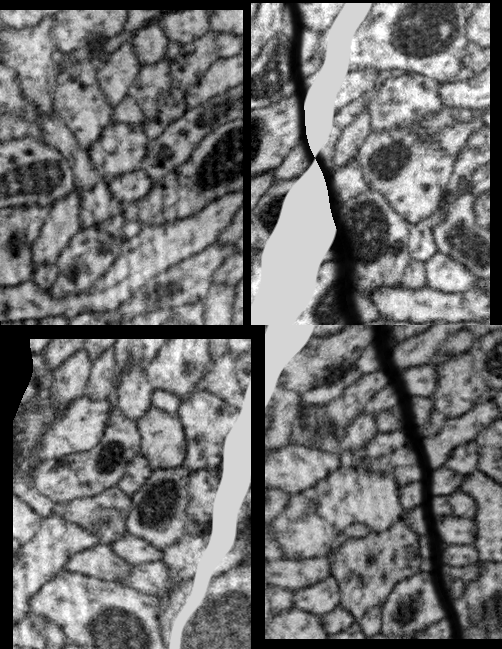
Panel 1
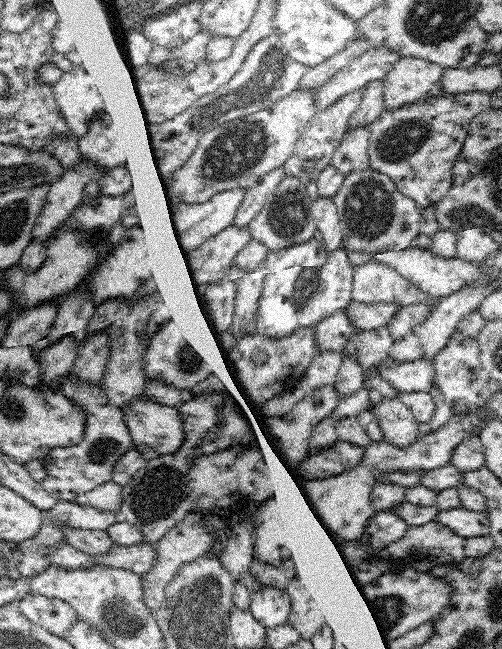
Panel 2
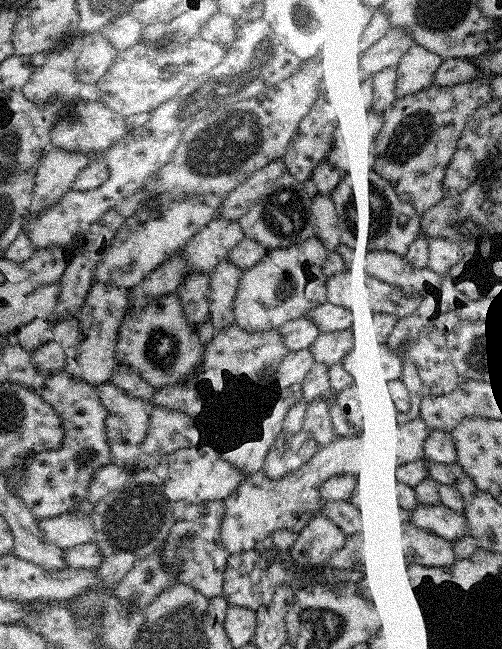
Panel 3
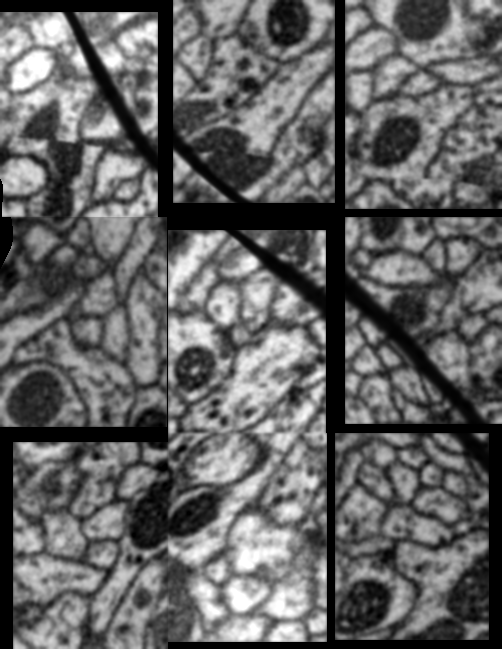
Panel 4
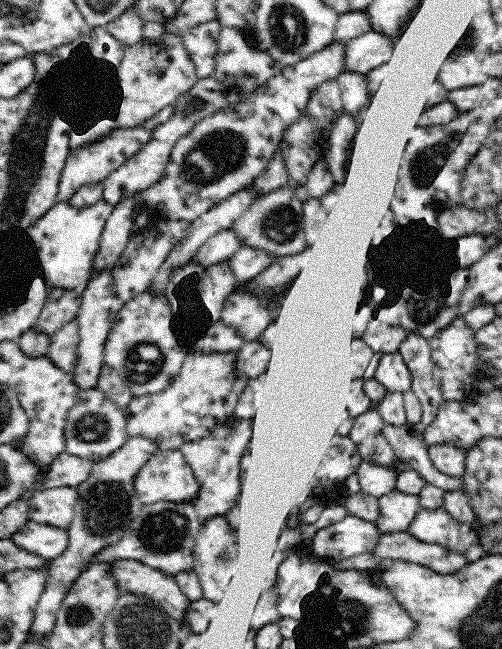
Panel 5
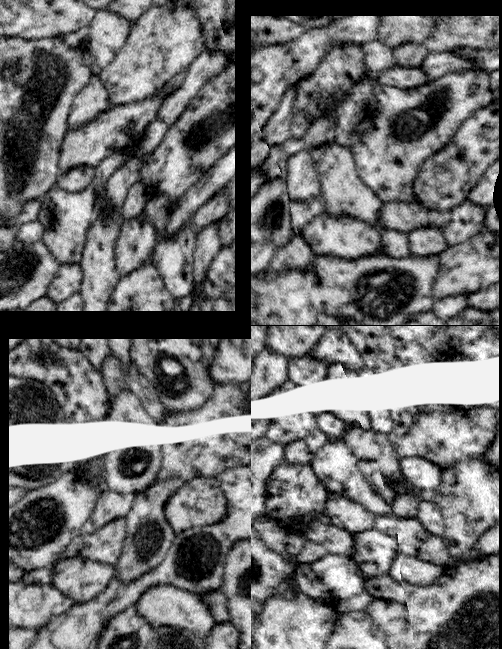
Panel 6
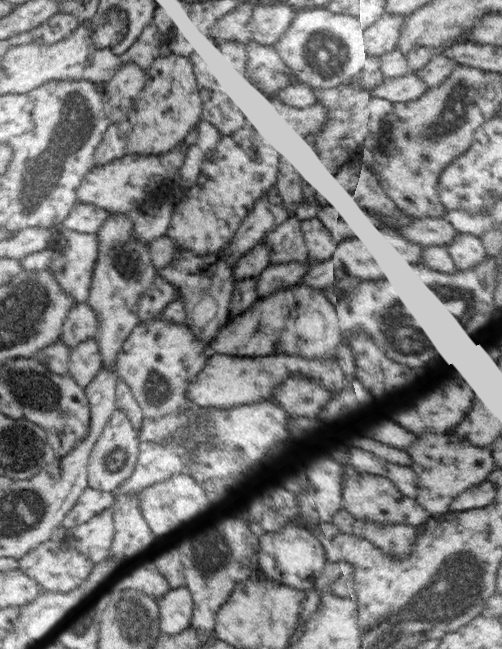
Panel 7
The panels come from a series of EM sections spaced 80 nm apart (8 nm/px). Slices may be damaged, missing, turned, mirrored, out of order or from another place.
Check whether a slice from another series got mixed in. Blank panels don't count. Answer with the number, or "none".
none

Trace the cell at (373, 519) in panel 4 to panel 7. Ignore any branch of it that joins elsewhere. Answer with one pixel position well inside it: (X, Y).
(294, 561)

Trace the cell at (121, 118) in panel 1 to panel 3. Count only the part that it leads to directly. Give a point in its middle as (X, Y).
(55, 79)

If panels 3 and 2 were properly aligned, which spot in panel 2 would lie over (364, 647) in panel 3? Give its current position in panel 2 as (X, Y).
(421, 633)

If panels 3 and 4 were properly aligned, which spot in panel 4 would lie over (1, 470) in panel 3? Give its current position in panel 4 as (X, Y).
(42, 471)

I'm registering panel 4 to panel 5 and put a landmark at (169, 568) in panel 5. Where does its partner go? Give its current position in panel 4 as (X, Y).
(191, 552)

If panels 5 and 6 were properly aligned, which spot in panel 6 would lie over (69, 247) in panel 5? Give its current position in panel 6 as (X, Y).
(70, 228)

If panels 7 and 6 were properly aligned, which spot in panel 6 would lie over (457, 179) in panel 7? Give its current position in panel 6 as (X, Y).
(427, 170)

